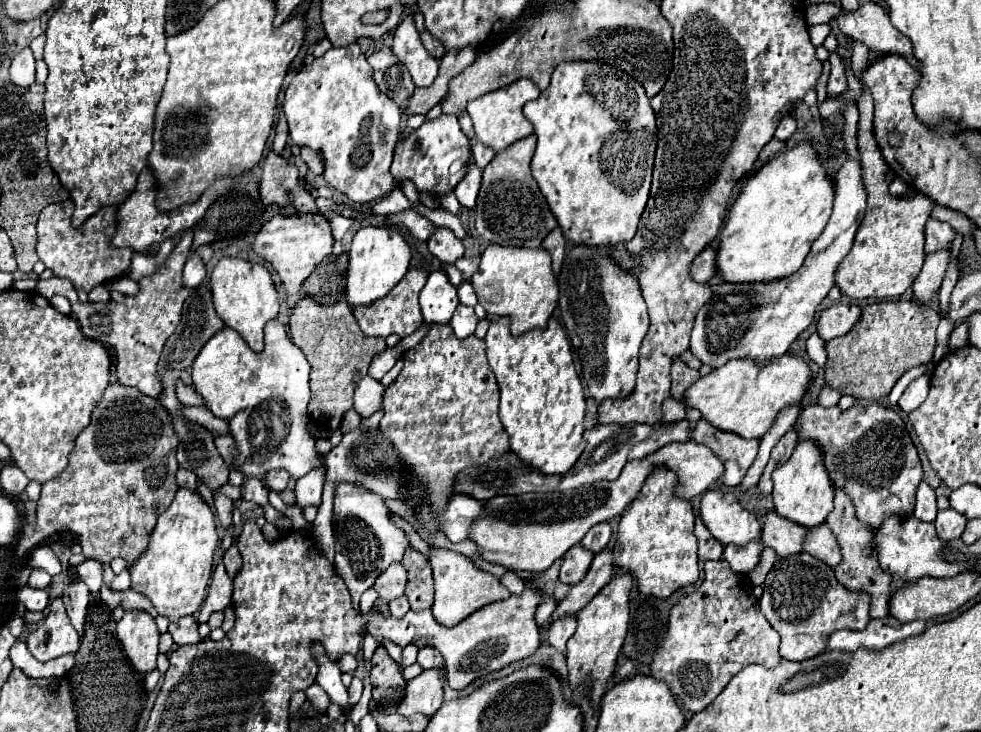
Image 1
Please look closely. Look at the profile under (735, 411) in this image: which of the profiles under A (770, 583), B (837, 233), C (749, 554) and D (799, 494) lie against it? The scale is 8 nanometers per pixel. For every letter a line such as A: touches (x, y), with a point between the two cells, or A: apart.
A: apart
B: touches (751, 360)
C: apart
D: apart

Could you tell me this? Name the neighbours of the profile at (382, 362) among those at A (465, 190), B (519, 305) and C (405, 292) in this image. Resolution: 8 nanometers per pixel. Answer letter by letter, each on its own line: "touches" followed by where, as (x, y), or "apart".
A: apart
B: apart
C: touches (412, 332)

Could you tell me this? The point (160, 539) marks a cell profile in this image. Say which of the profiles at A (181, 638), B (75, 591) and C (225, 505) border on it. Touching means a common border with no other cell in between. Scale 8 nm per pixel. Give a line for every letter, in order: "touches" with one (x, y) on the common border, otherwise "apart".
A: touches (182, 617)
B: apart
C: touches (216, 522)

